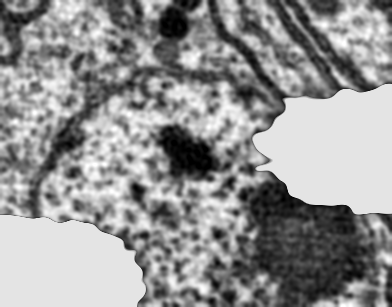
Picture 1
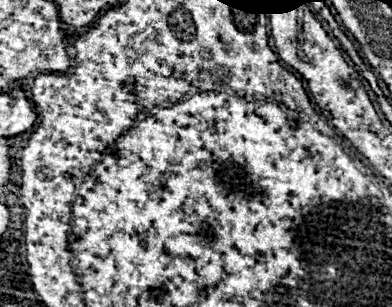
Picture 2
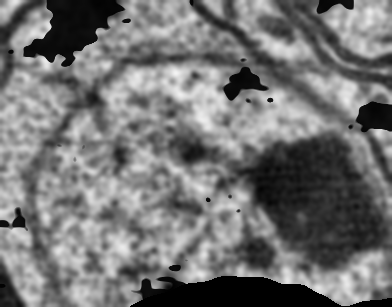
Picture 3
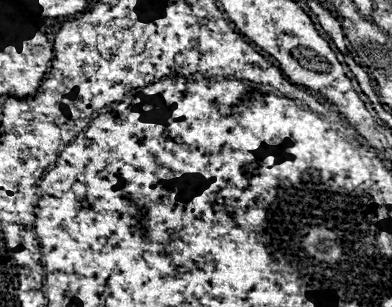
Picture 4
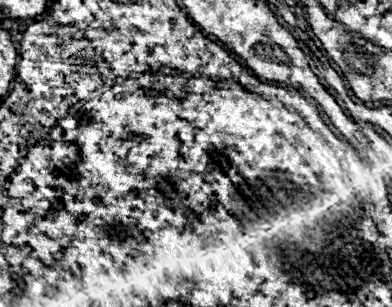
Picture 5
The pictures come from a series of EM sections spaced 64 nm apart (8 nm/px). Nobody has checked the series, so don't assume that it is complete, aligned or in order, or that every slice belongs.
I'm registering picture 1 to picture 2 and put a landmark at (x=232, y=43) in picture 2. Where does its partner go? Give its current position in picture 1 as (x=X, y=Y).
(x=176, y=19)

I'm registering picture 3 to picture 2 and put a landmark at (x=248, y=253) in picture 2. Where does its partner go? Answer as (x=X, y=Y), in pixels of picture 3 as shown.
(x=216, y=214)

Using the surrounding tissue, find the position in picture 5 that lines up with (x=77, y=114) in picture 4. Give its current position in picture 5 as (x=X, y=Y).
(x=43, y=117)

